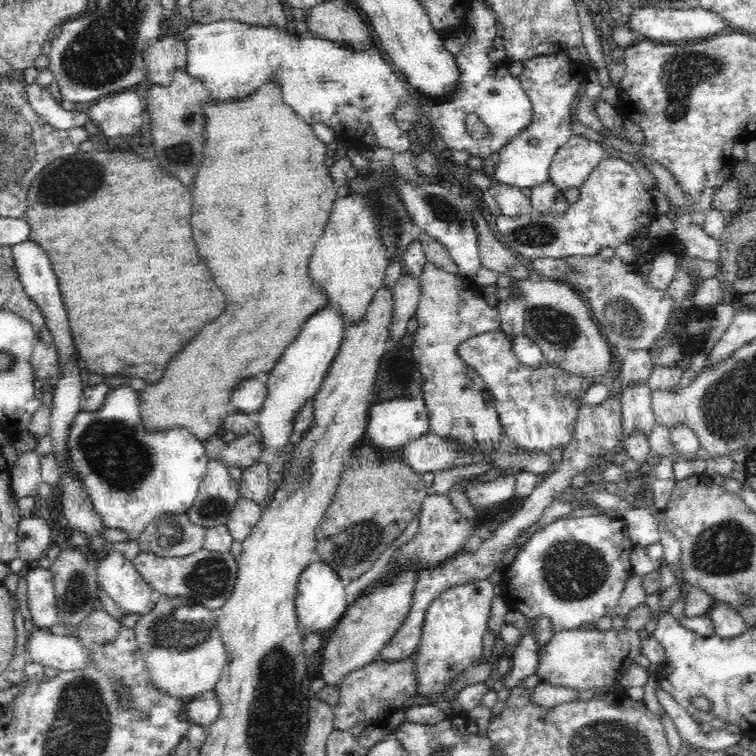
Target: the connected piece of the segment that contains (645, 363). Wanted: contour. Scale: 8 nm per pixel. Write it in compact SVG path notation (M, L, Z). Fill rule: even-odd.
M627 349L622 351L622 367L618 378L622 386L648 383L652 374L653 362L649 351Z

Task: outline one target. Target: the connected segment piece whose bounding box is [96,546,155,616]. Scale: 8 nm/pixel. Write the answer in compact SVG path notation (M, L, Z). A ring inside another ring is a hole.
M118 546L98 562L97 582L126 615L148 614L155 607L153 588L123 553L122 547Z

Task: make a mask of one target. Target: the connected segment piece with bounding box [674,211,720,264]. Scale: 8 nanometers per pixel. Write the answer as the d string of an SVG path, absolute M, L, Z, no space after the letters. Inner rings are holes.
M680 211L674 225L674 236L684 243L688 254L706 262L719 264L720 243L716 238L708 236L702 227L694 224L688 212Z

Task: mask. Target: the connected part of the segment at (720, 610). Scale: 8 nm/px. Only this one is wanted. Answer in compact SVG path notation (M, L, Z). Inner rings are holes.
M713 600L707 615L712 619L715 633L725 639L740 636L749 628L740 613L722 601Z

